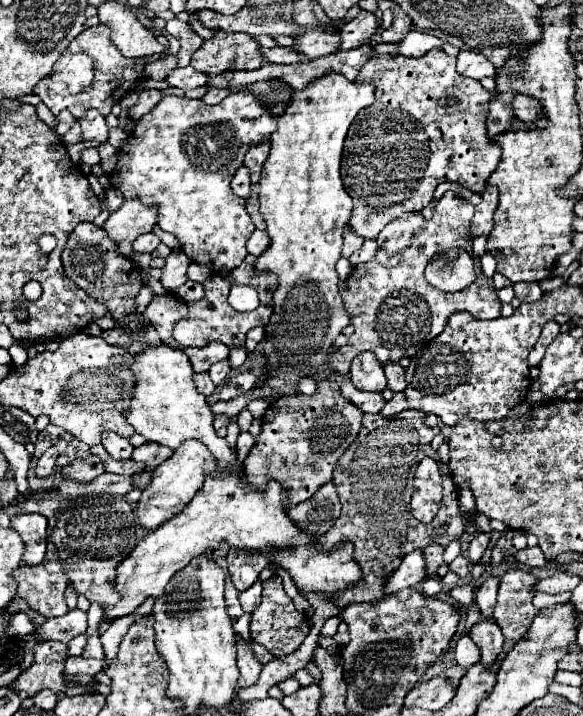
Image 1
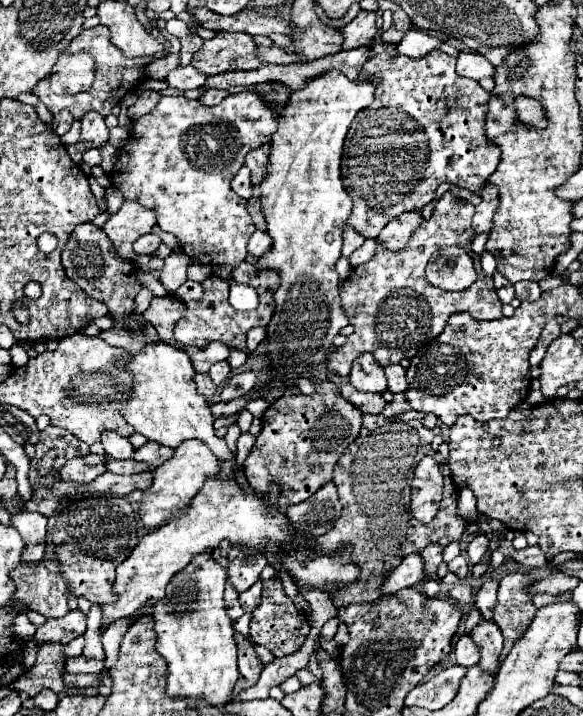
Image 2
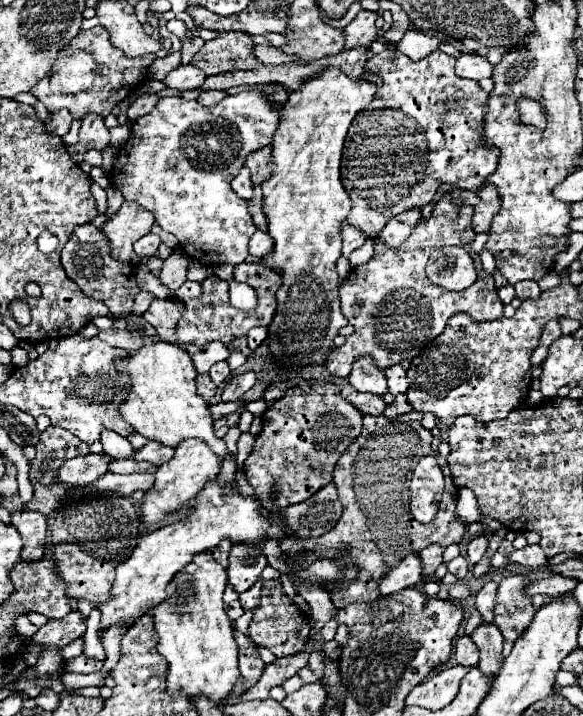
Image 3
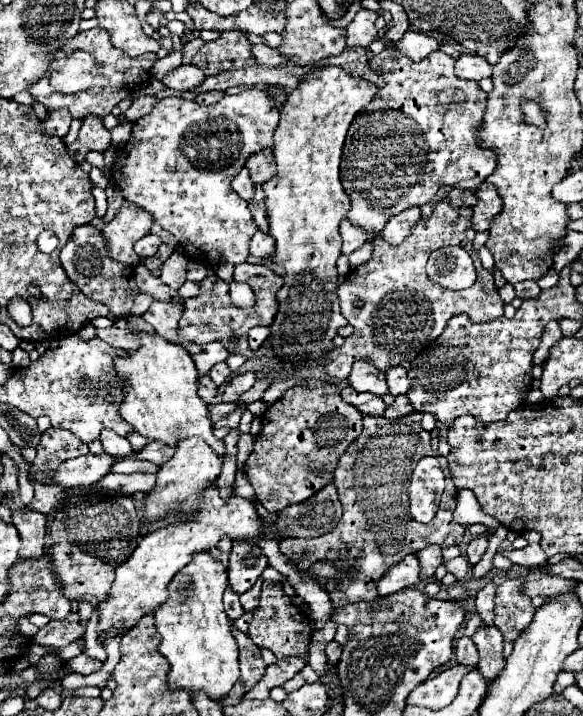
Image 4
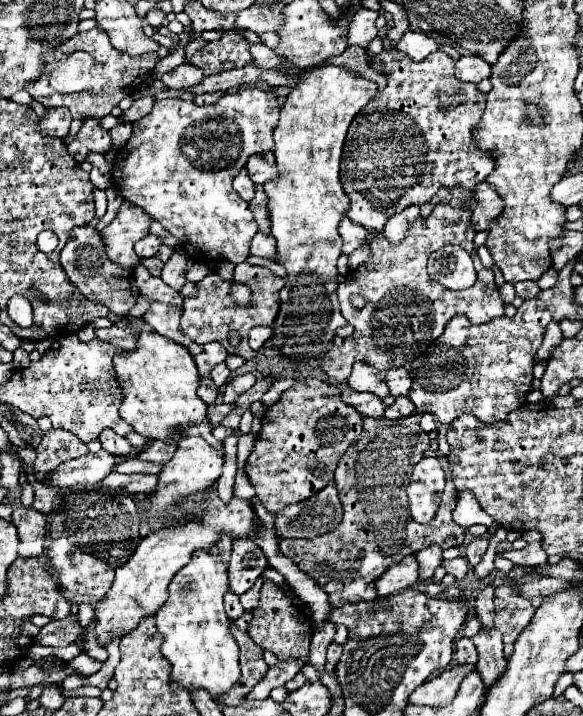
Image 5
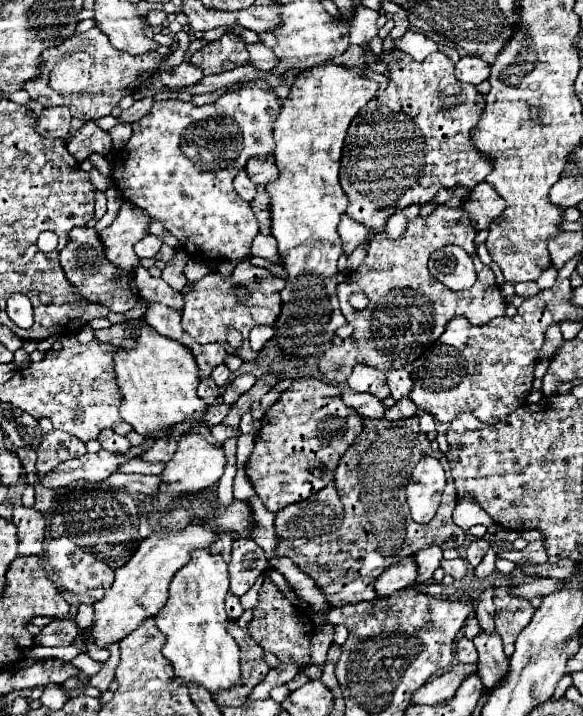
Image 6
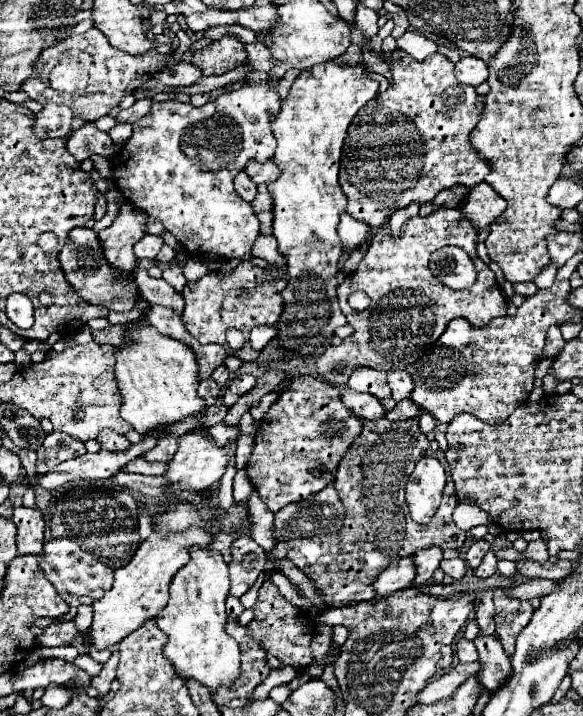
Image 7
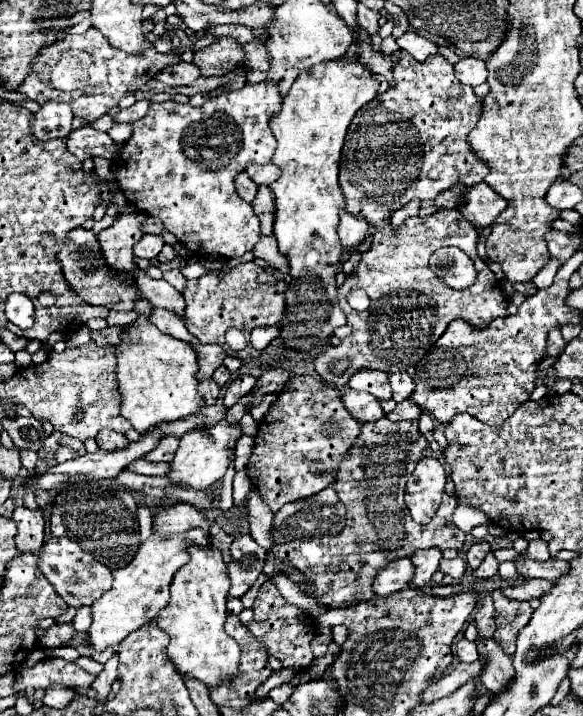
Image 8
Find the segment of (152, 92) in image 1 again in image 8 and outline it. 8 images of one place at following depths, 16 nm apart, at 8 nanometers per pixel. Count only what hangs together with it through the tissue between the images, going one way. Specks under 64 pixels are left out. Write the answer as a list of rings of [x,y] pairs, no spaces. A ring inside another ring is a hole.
[[[138,100],[136,104],[132,104],[128,110],[120,110],[116,116],[114,116],[114,120],[116,122],[136,122],[136,120],[140,120],[146,112],[148,112],[148,108],[150,108],[150,100]]]

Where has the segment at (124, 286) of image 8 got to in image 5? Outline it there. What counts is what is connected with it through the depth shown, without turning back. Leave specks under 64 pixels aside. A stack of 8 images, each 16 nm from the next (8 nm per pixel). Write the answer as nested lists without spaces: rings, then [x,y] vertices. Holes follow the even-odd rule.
[[[78,226],[72,230],[70,240],[66,242],[66,246],[60,252],[60,264],[62,264],[68,280],[74,282],[76,288],[86,298],[108,306],[110,312],[114,312],[118,316],[126,316],[130,312],[130,308],[134,306],[136,296],[138,296],[134,270],[124,268],[108,258],[104,238],[94,226]]]

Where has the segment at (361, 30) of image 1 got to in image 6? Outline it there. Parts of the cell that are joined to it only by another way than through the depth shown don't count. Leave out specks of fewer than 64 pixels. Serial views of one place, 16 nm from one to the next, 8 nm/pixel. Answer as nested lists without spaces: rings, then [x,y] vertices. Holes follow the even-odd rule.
[[[360,6],[350,22],[350,44],[358,44],[362,48],[368,46],[368,42],[378,34],[376,18],[378,18],[378,12]]]

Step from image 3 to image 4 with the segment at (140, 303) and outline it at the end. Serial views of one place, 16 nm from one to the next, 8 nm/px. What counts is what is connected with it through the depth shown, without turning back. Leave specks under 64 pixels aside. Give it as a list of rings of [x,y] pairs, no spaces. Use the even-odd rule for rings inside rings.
[[[139,293],[136,296],[135,304],[133,305],[130,315],[142,316],[150,307],[153,299],[150,295],[146,293]]]

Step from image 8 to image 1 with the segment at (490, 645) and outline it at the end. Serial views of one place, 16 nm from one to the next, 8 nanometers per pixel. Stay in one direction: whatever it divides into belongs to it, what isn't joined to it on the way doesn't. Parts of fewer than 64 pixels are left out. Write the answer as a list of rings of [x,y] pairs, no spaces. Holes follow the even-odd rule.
[[[480,616],[480,620],[470,628],[470,638],[476,642],[476,646],[480,646],[480,652],[482,652],[482,658],[480,662],[486,666],[490,666],[496,656],[502,652],[502,642],[504,642],[504,636],[502,636],[502,630],[500,626],[496,624],[496,620],[488,620],[486,616]]]

